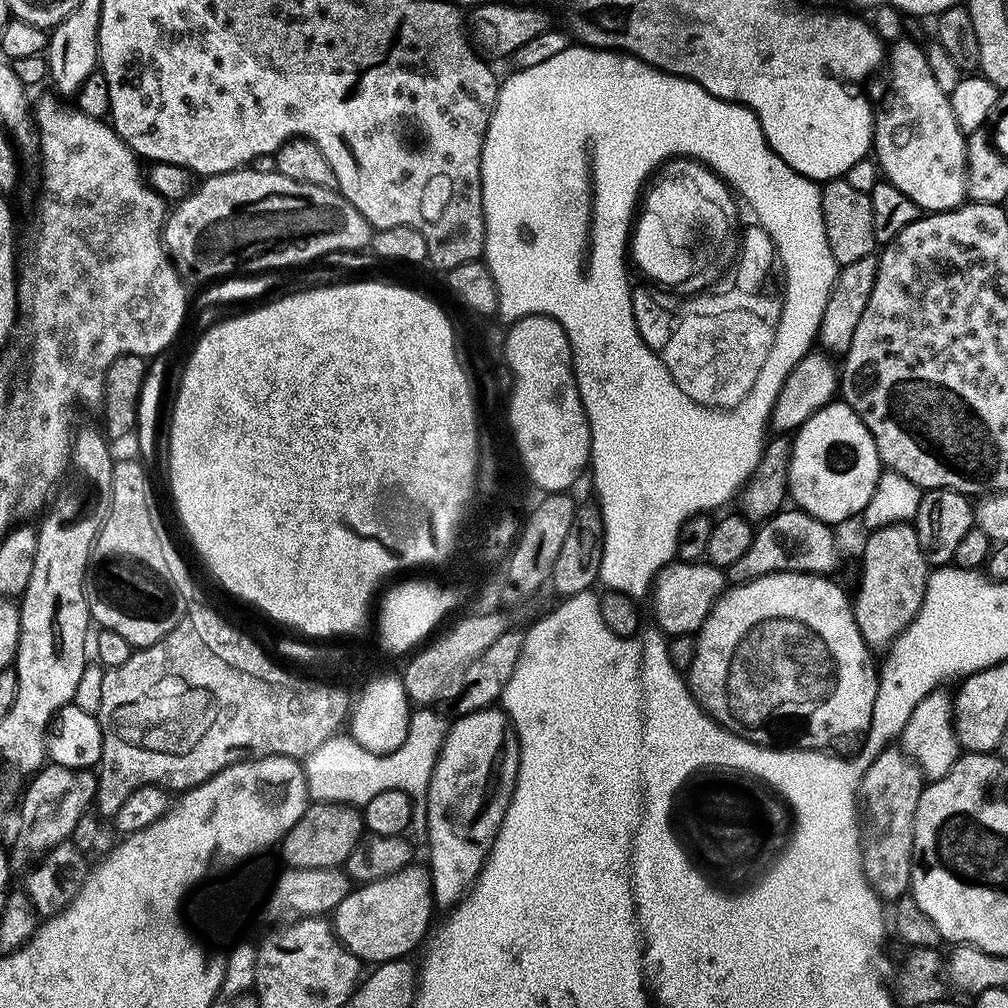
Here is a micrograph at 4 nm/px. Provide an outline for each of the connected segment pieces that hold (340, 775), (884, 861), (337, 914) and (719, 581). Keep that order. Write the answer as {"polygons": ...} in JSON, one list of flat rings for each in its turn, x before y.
{"polygons":[[[418,708,409,715,408,734,403,744,393,752,375,753,368,752,357,743,351,735,335,734,326,742,320,744,316,750,304,758,304,781,309,797,316,802,323,803,347,803,352,806,365,806,372,798,382,791,402,791,411,800,425,801,428,797,429,779,432,777,436,756,444,743,447,735,448,724,443,718,430,710,432,708]],[[897,747,882,751,865,767,859,791,863,868,867,880,883,901,897,901,911,887,913,818,923,789,920,769]],[[413,862,386,878,353,887,331,913,330,923,336,929,336,937,362,962,368,963,369,960,369,965,375,966,385,964,387,960,402,960,411,957,411,952,420,943,425,943,433,927,432,912,436,908,436,899,431,871,424,866,419,868,418,864]],[[671,562,665,565,655,576,655,583,650,589,650,599,652,598,652,616,656,619,656,624,665,632,665,637,692,636,699,633,700,627,704,625,704,620,712,613,712,608,717,600,726,591,726,576,719,568,713,568,707,562]]]}

